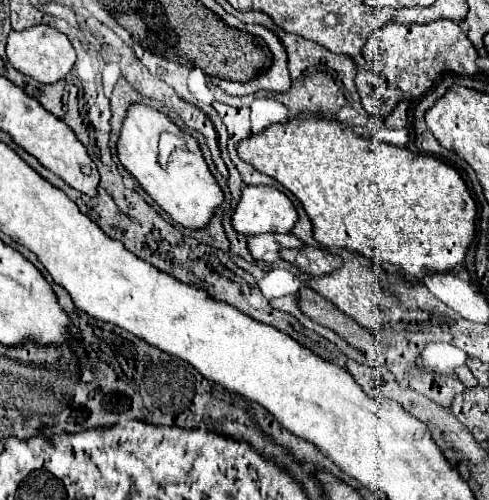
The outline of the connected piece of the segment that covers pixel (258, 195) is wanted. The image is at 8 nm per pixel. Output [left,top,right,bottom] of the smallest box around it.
[233,186,297,234]

